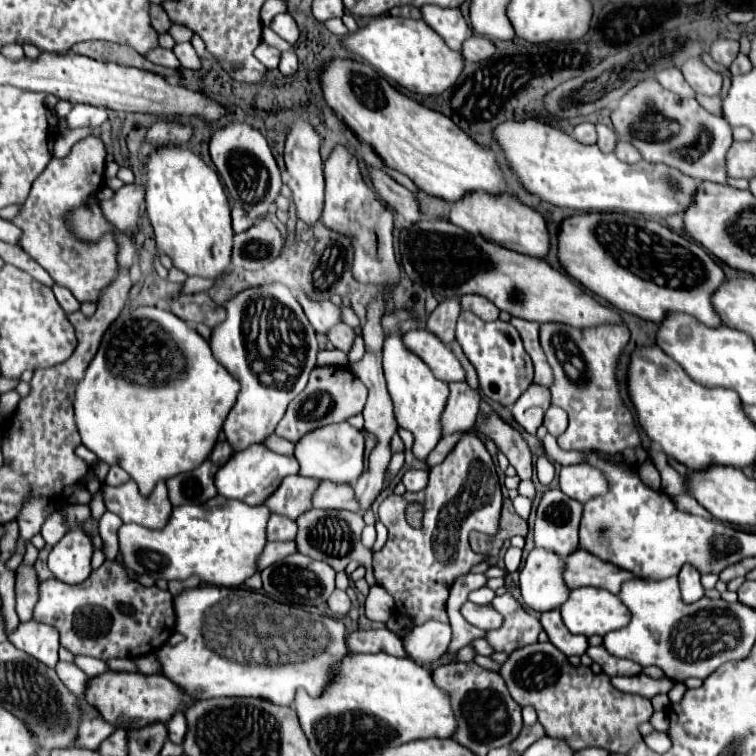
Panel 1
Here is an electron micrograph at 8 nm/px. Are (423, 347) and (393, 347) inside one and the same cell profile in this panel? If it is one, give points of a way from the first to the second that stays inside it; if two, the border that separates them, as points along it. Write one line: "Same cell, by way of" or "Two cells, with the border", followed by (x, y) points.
Two cells, with the border (403, 335), (403, 342), (408, 351), (420, 357), (438, 379), (449, 384)

